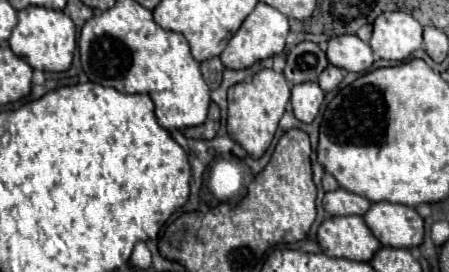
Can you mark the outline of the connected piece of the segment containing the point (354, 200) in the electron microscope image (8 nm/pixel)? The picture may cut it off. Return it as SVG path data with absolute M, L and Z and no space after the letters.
M344 188L326 192L326 196L324 196L324 210L330 216L350 216L350 214L362 216L368 208L370 208L370 200L366 200L364 196L352 194Z

